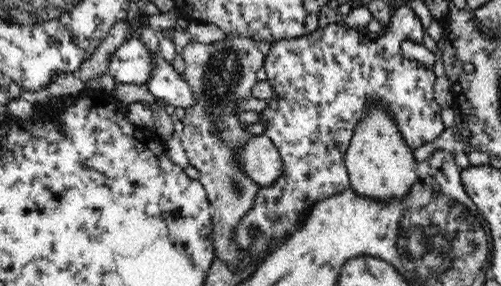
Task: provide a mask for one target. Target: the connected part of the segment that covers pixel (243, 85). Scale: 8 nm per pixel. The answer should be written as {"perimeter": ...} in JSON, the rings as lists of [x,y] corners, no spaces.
{"perimeter":[[[235,35],[213,44],[190,41],[180,55],[185,61],[182,76],[192,87],[196,98],[196,103],[188,105],[187,116],[182,119],[184,132],[181,143],[189,162],[200,173],[200,184],[211,203],[215,255],[233,269],[242,259],[242,250],[233,240],[233,229],[254,205],[260,186],[237,165],[240,162],[238,153],[254,135],[247,130],[248,125],[240,123],[237,111],[232,109],[236,101],[252,96],[252,86],[258,82],[256,72],[262,67],[265,56],[252,38]]]}

